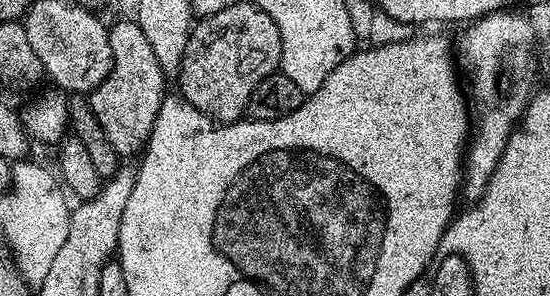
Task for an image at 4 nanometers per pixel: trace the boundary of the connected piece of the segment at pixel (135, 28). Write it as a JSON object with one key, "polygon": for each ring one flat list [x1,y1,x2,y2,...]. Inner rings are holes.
{"polygon":[[138,21,110,23,109,44,113,52,111,71,109,76,105,76,105,80,101,80,101,84,97,84,95,90,90,91,89,101,93,108,93,116,97,116,97,124,101,124,105,137,109,139,109,144,113,144,118,154,138,155,147,145,153,132,153,120,157,120,157,112,165,97,165,89,163,90,165,72,161,64,157,64,157,56,153,56,153,47,149,45,149,40,145,40,145,32,141,32]]}

